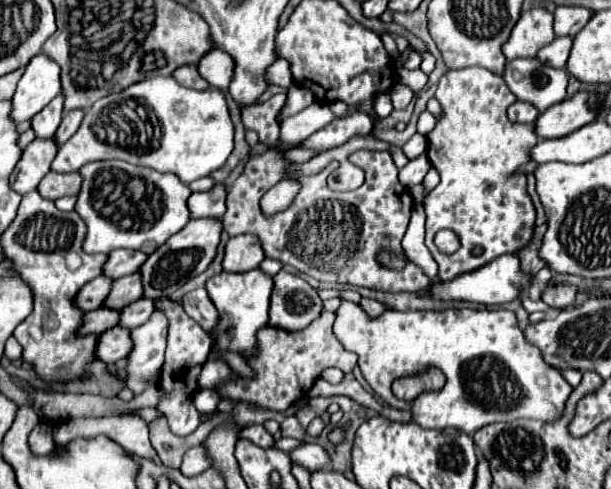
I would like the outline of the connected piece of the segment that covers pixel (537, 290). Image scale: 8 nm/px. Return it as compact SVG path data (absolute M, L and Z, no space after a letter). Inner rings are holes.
M544 266L532 279L530 285L530 291L528 291L528 297L532 301L540 301L542 297L542 291L548 285L549 280L552 278L551 270L548 266Z

